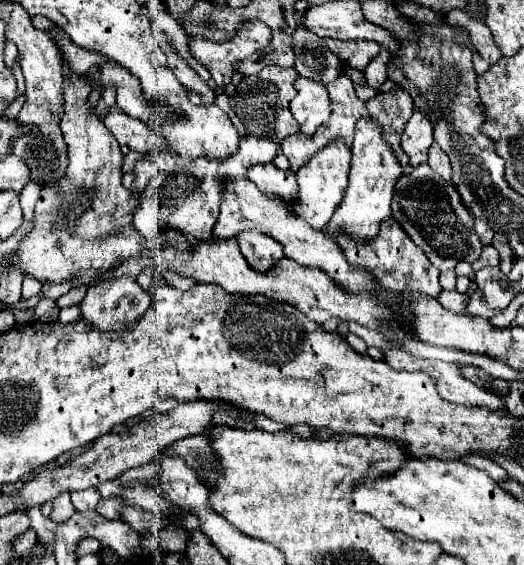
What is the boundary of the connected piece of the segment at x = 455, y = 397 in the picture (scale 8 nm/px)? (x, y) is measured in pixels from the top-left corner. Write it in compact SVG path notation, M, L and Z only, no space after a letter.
M432 360L428 366L424 366L424 372L428 372L438 386L438 392L444 400L450 400L454 404L464 406L490 406L490 408L504 408L502 400L498 400L492 392L488 392L482 386L476 386L468 380L464 380L456 368L456 364Z

